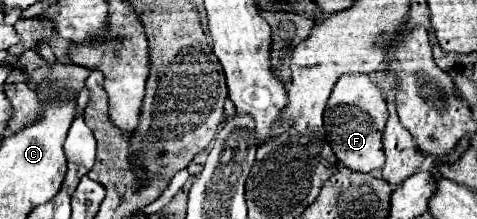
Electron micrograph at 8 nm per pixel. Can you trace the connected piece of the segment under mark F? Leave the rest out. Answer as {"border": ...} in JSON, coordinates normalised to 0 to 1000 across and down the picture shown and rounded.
{"border":[[[725,338],[717,347],[688,457],[679,511],[679,594],[688,658],[704,721],[734,776],[751,785],[780,785],[805,758],[805,694],[801,694],[801,584],[809,566],[809,457],[797,402],[776,365],[767,338]]]}

